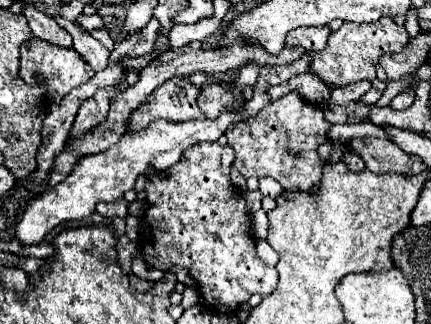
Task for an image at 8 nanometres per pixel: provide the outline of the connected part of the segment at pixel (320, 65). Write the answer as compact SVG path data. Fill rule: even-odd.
M385 16L379 18L379 22L371 24L355 24L355 22L343 22L339 30L335 30L327 46L319 52L313 52L313 62L311 70L321 78L327 80L329 86L347 86L357 80L375 80L375 64L379 56L387 52L401 52L403 46L409 42L405 26L397 26L393 18Z

